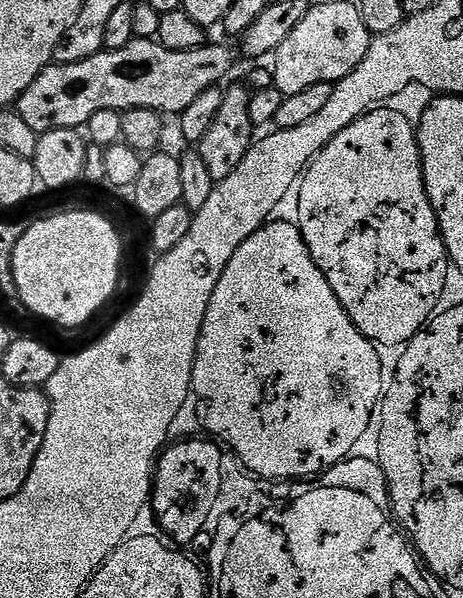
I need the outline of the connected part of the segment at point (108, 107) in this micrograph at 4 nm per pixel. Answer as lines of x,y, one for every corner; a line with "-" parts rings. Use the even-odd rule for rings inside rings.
134,40
120,49
104,49
93,55
93,59
81,59
81,63
68,65
50,64
29,83
29,91
19,96
17,112
35,133
48,133
58,129
82,130
97,111
126,111
129,109
152,109
164,115
181,115
201,91
219,85
222,77
235,65
235,57
223,45
208,43
193,51
169,51
158,40

